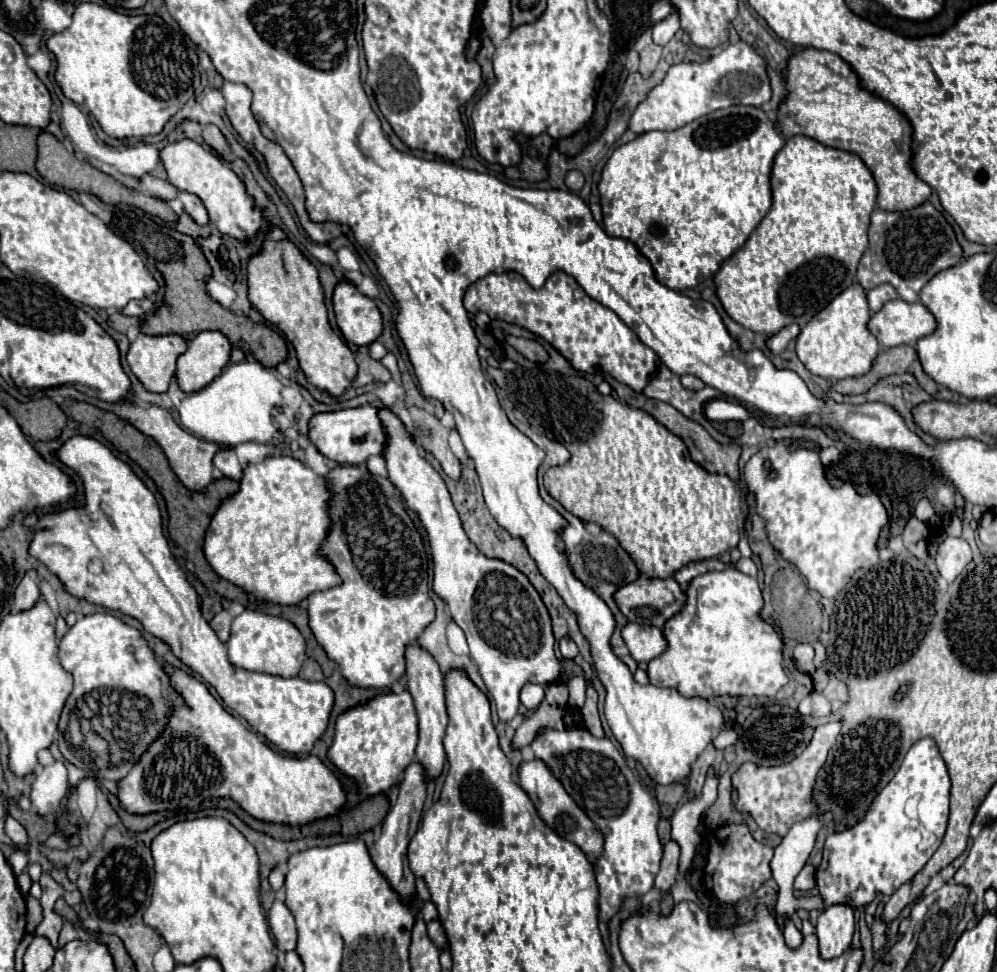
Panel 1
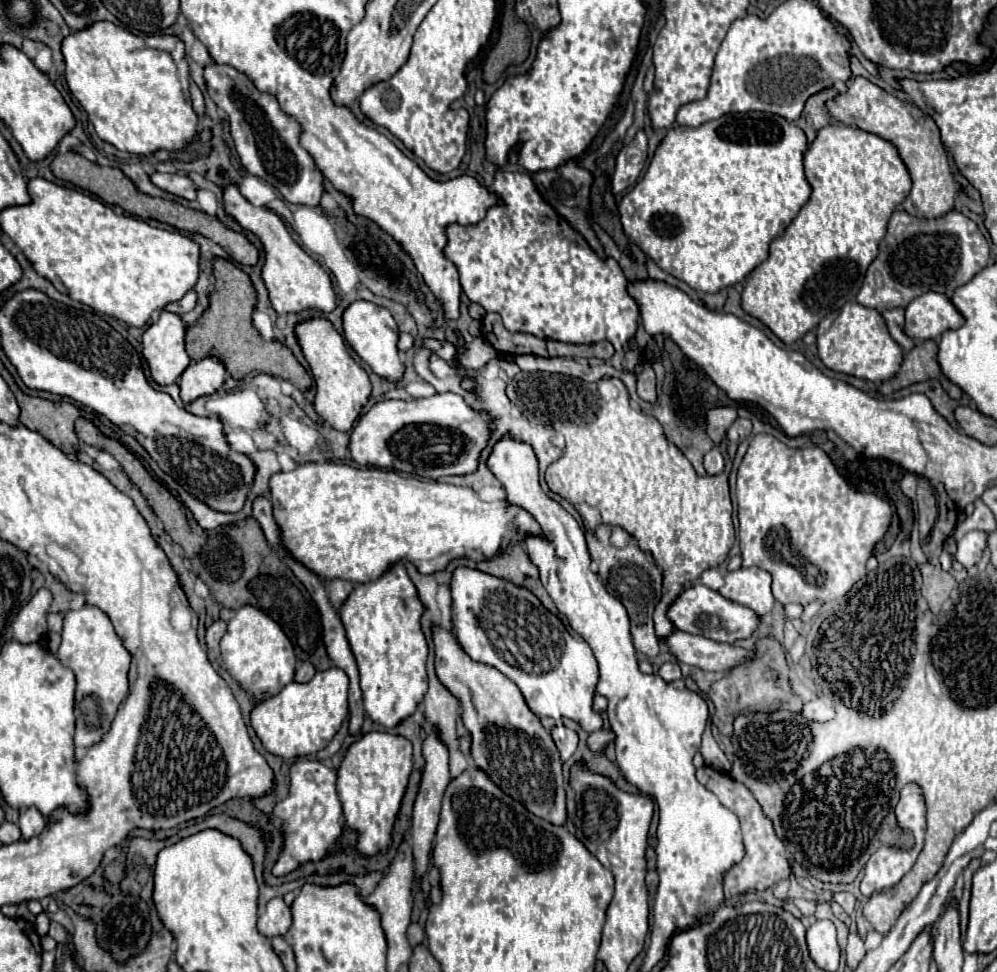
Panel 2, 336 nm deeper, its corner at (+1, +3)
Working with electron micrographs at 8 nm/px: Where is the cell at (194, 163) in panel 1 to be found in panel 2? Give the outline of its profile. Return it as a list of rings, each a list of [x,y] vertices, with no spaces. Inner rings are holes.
[[[228,185],[224,189],[224,207],[230,217],[234,217],[244,229],[258,235],[264,245],[266,263],[262,267],[262,279],[268,287],[270,301],[272,301],[272,307],[276,313],[298,315],[308,309],[320,311],[320,313],[330,313],[336,309],[338,297],[336,297],[336,289],[332,285],[330,273],[292,239],[290,229],[284,225],[284,221],[274,211],[254,207],[252,203],[248,203],[236,185]]]

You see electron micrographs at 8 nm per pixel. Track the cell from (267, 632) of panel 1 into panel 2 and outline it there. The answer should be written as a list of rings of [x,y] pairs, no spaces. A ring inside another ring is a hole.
[[[252,605],[240,607],[234,619],[228,621],[228,631],[220,641],[220,657],[228,673],[244,691],[252,693],[254,701],[264,701],[280,693],[280,689],[294,679],[296,657],[290,639],[284,635],[276,621]]]

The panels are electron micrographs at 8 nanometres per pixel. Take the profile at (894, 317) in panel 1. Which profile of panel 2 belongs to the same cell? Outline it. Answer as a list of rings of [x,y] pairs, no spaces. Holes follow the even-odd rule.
[[[924,293],[906,307],[904,331],[912,339],[938,339],[944,331],[962,325],[962,313],[942,293]]]

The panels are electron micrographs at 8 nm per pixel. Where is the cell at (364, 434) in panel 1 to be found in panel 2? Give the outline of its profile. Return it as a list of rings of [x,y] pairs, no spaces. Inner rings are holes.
[[[436,393],[428,399],[378,401],[358,419],[350,435],[350,453],[358,465],[394,469],[426,479],[470,475],[490,441],[490,415],[470,407],[456,393]]]

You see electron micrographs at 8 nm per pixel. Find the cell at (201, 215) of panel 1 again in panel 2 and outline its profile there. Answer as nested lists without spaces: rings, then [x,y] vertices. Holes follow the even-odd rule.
[[[152,173],[150,175],[150,181],[160,187],[162,191],[168,191],[172,195],[178,195],[178,197],[184,197],[188,201],[196,199],[196,185],[184,177],[184,175],[178,175],[178,173]]]

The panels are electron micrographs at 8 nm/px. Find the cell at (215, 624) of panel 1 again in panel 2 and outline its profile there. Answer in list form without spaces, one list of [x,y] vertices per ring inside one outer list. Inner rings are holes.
[[[214,621],[208,629],[206,629],[206,645],[210,649],[218,649],[218,643],[222,639],[222,635],[226,633],[226,623],[224,621]]]

